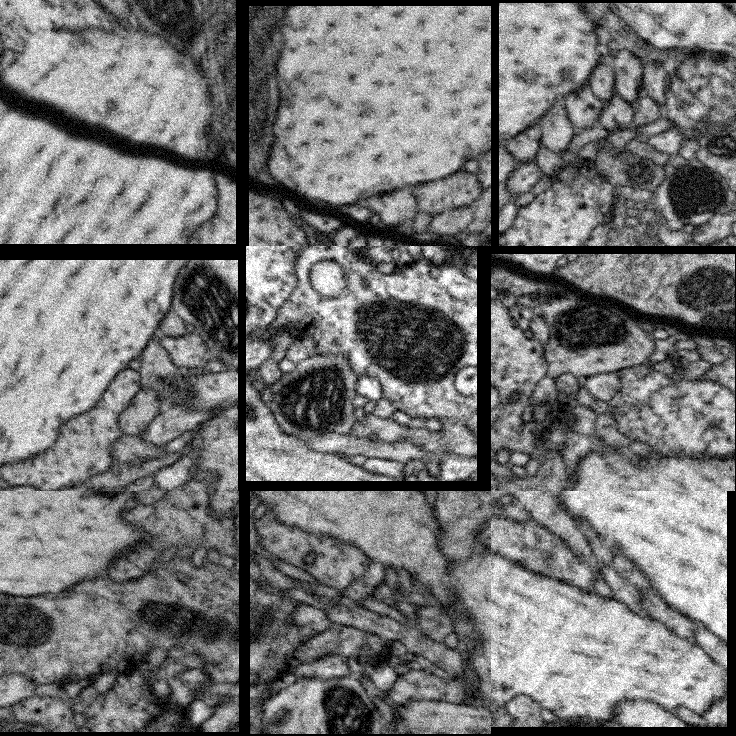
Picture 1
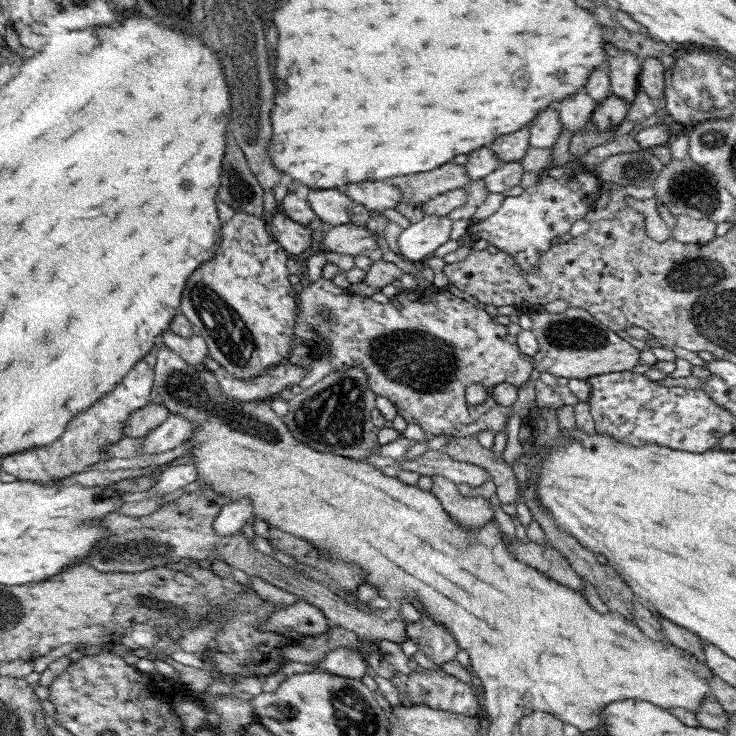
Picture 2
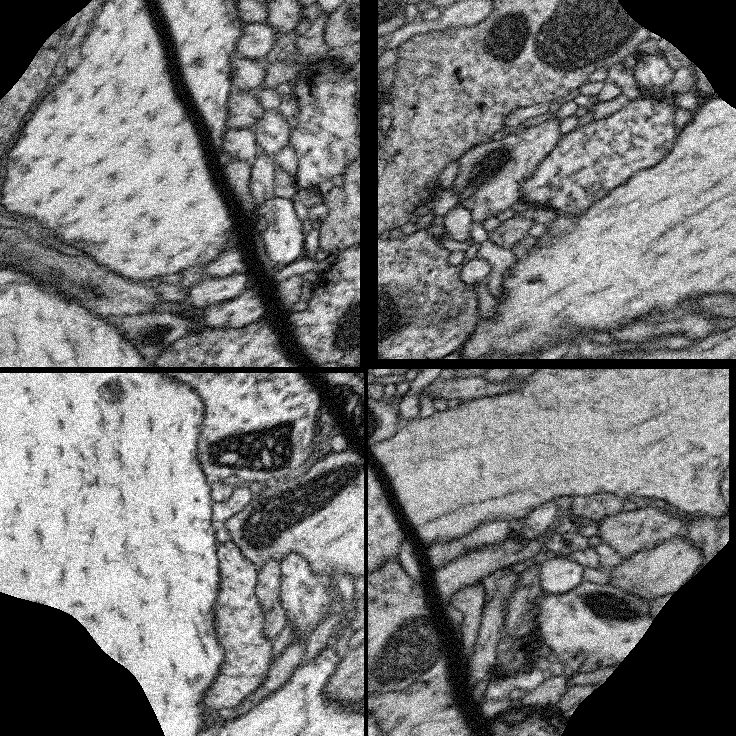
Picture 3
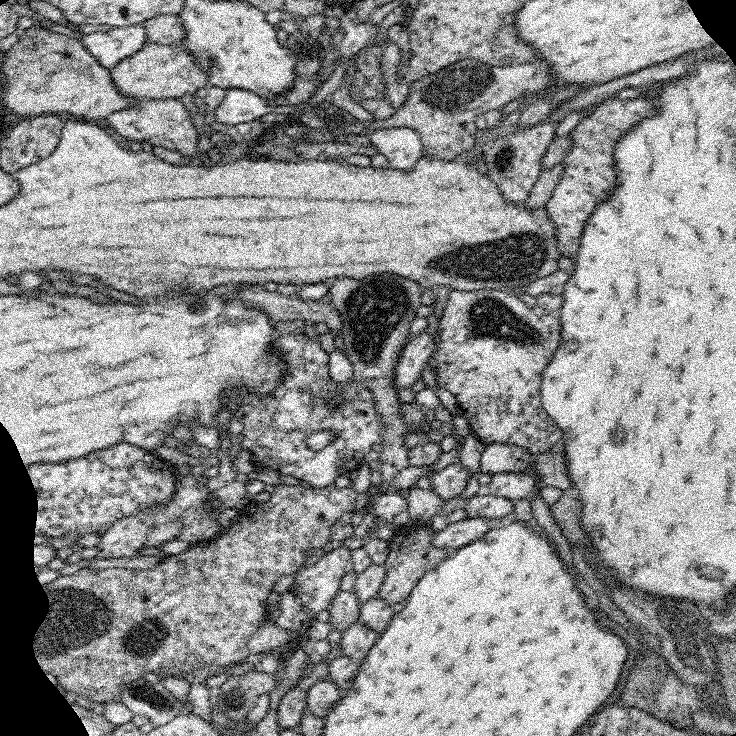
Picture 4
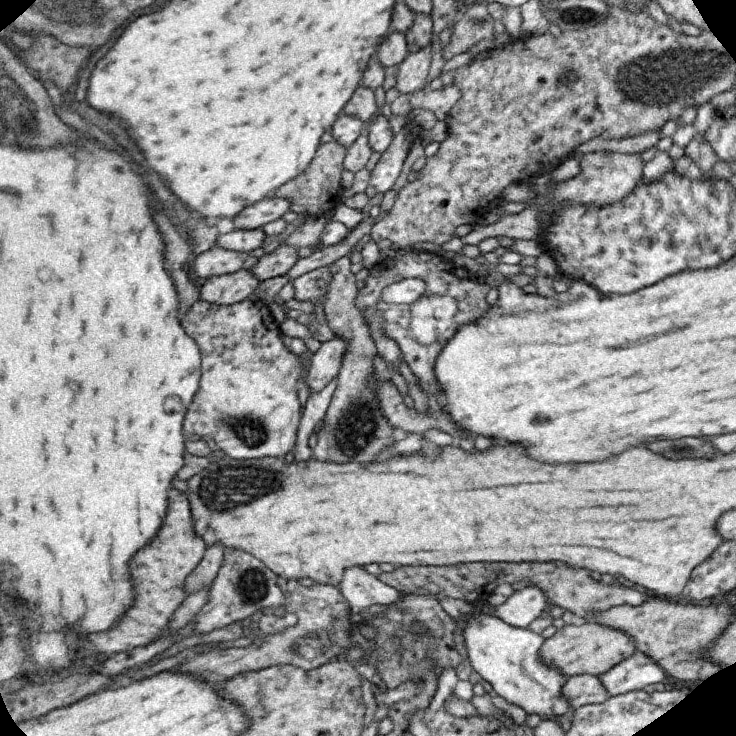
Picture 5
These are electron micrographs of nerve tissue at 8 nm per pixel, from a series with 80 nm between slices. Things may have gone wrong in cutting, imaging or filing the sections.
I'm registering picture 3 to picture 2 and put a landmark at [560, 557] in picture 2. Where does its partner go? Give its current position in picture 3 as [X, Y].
[653, 328]

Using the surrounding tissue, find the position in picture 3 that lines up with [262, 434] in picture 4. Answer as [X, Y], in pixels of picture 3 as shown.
[433, 269]

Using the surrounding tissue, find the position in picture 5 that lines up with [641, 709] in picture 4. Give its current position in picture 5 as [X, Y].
[63, 43]

